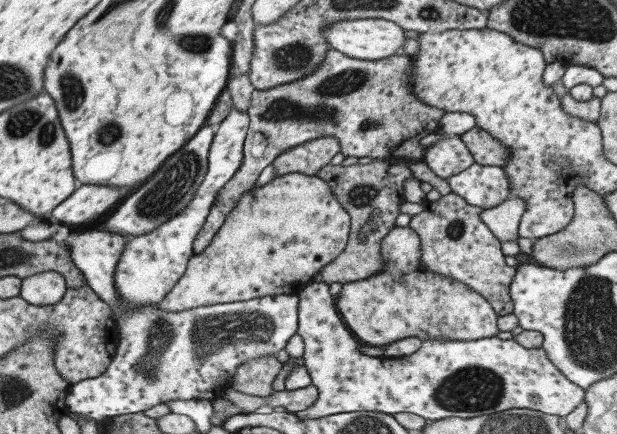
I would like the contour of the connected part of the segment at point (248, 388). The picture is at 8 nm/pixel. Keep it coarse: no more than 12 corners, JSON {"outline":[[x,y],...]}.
{"outline":[[274,356],[247,360],[231,387],[269,398],[283,368]]}

